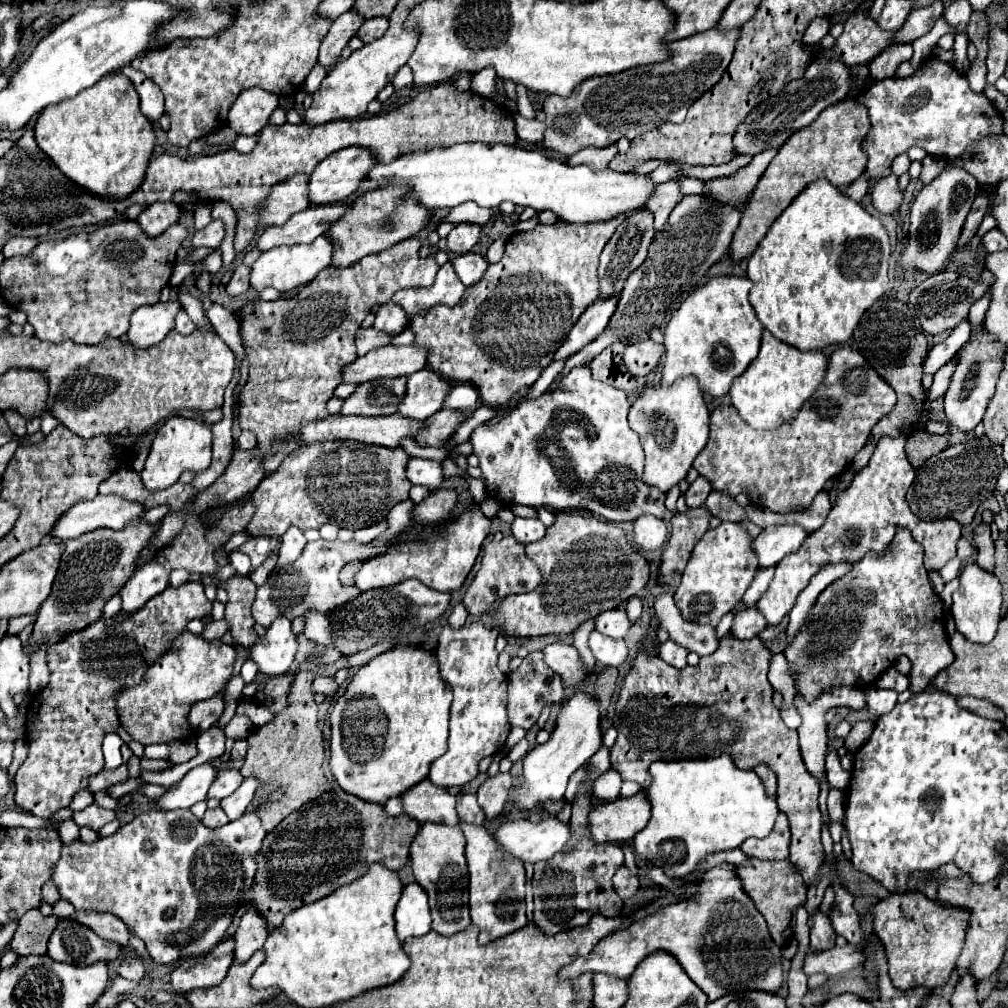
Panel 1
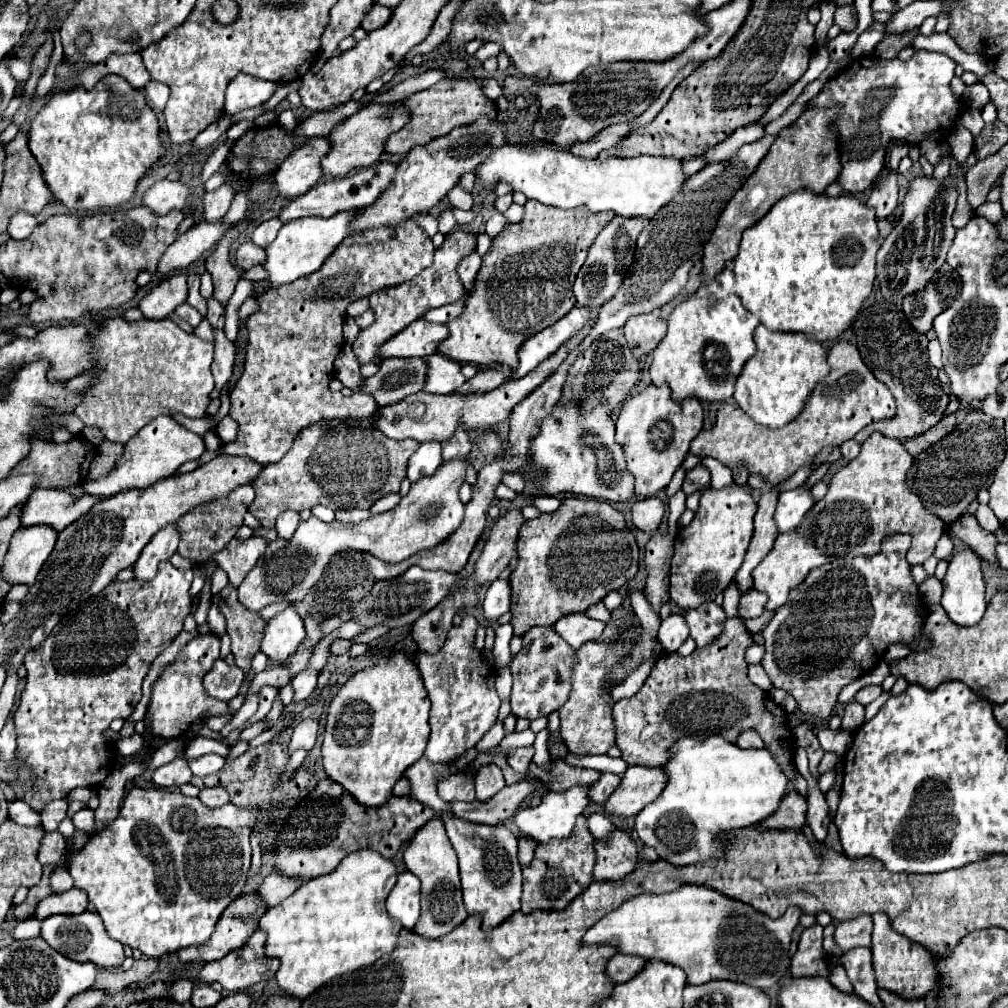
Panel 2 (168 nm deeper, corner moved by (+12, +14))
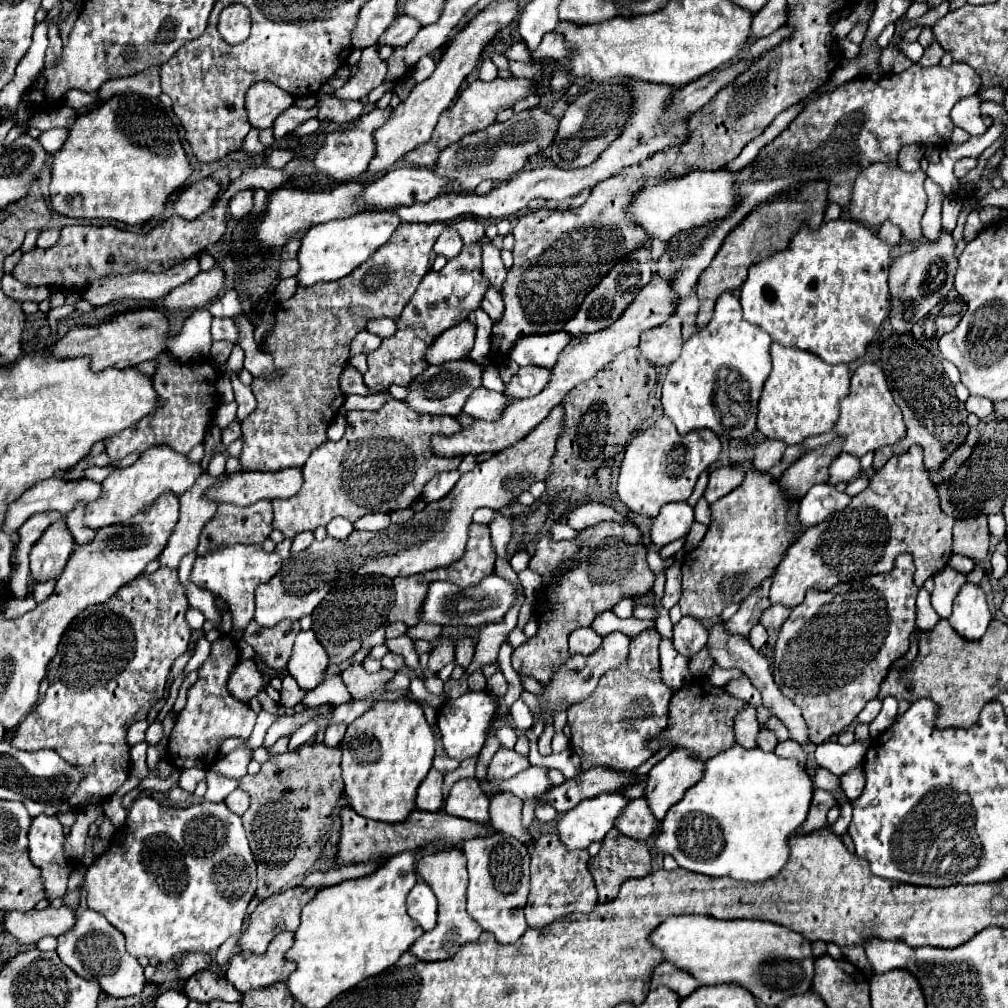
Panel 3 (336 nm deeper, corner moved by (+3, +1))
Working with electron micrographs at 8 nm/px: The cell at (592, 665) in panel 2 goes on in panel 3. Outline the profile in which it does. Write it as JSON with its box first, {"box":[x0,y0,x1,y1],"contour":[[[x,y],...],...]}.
{"box":[569,628,675,772],"contour":[[[655,628],[633,638],[627,662],[603,674],[595,692],[585,702],[569,708],[571,750],[581,758],[581,770],[609,766],[631,772],[653,756],[649,744],[669,726],[669,702],[675,694],[675,690],[661,680],[659,640],[661,634]]]}

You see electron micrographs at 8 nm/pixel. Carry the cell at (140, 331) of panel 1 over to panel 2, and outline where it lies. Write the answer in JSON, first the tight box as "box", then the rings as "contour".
{"box":[138,275,186,321],"contour":[[[174,275],[164,279],[160,285],[156,285],[152,291],[148,291],[140,303],[138,309],[142,311],[144,319],[160,321],[166,319],[178,305],[186,301],[186,275]]]}

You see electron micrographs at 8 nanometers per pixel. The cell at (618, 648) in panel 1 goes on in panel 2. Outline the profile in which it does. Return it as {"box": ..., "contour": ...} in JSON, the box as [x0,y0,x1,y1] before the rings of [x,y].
{"box":[554,613,604,649],"contour":[[[574,613],[574,615],[566,615],[562,617],[554,629],[560,633],[562,639],[568,641],[570,647],[578,649],[578,645],[582,645],[584,641],[596,641],[600,639],[602,631],[604,631],[604,623],[590,619],[582,613]]]}

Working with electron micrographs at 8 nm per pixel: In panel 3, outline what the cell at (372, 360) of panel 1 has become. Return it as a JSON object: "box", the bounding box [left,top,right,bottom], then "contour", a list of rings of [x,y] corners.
{"box":[427,320,477,364],"contour":[[[469,320],[453,326],[451,330],[445,330],[431,344],[431,350],[427,352],[427,362],[429,364],[445,364],[445,362],[467,358],[473,348],[475,334],[477,334],[477,326]]]}

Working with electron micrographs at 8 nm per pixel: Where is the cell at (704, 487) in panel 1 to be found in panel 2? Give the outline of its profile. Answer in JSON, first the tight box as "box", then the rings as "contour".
{"box":[682,465,710,495],"contour":[[[696,465],[692,471],[686,473],[682,491],[684,491],[686,495],[692,495],[694,491],[698,491],[698,489],[702,489],[702,487],[710,487],[710,473],[708,473],[708,469],[704,469],[702,465]]]}

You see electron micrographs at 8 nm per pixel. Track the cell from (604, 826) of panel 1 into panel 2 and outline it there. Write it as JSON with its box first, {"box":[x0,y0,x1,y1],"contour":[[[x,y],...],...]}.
{"box":[602,767,666,817],"contour":[[[628,767],[616,791],[606,799],[606,803],[602,803],[604,813],[632,817],[662,793],[662,785],[666,785],[662,769]]]}

